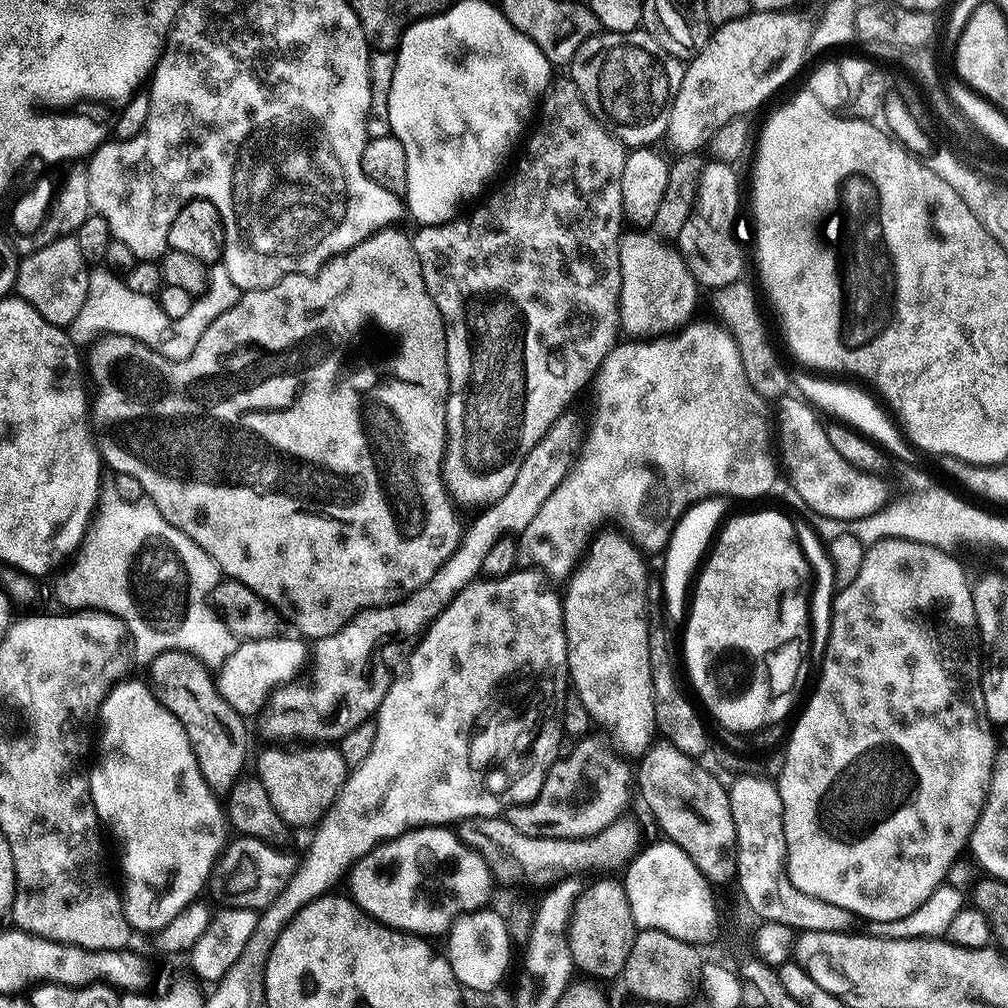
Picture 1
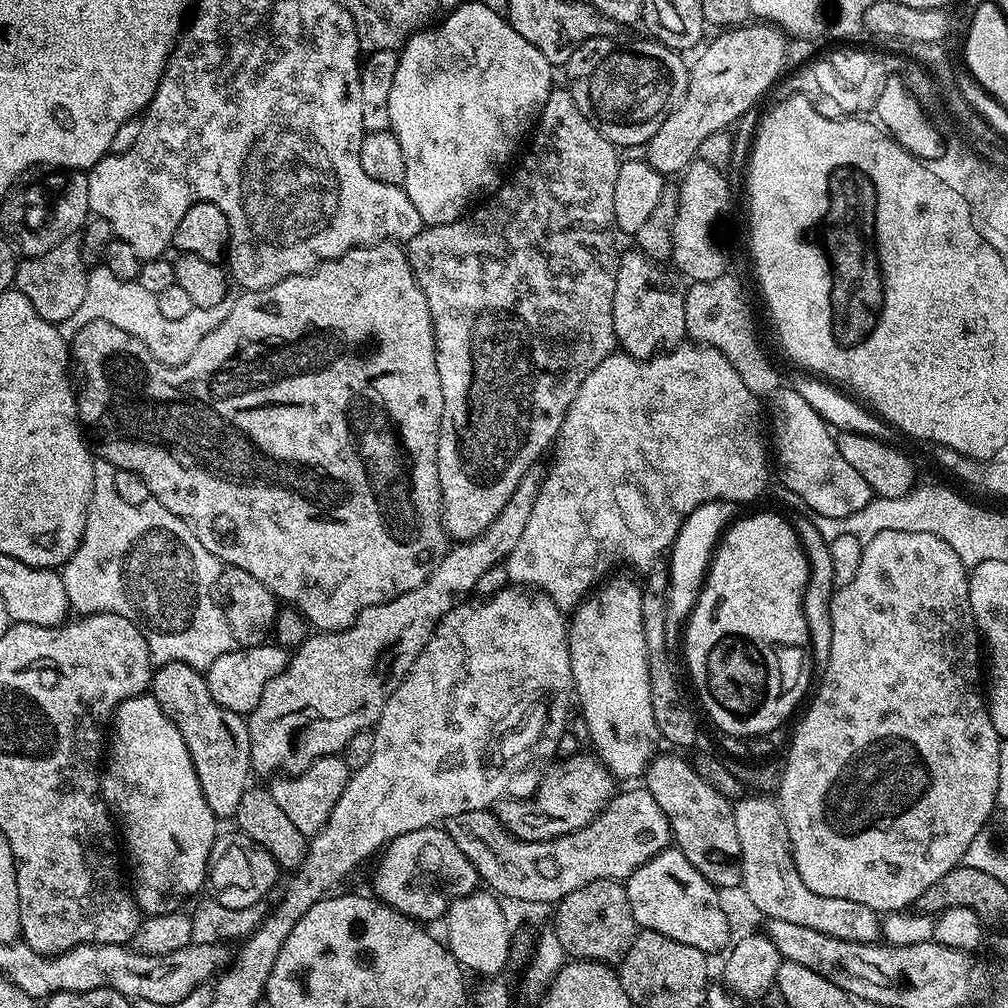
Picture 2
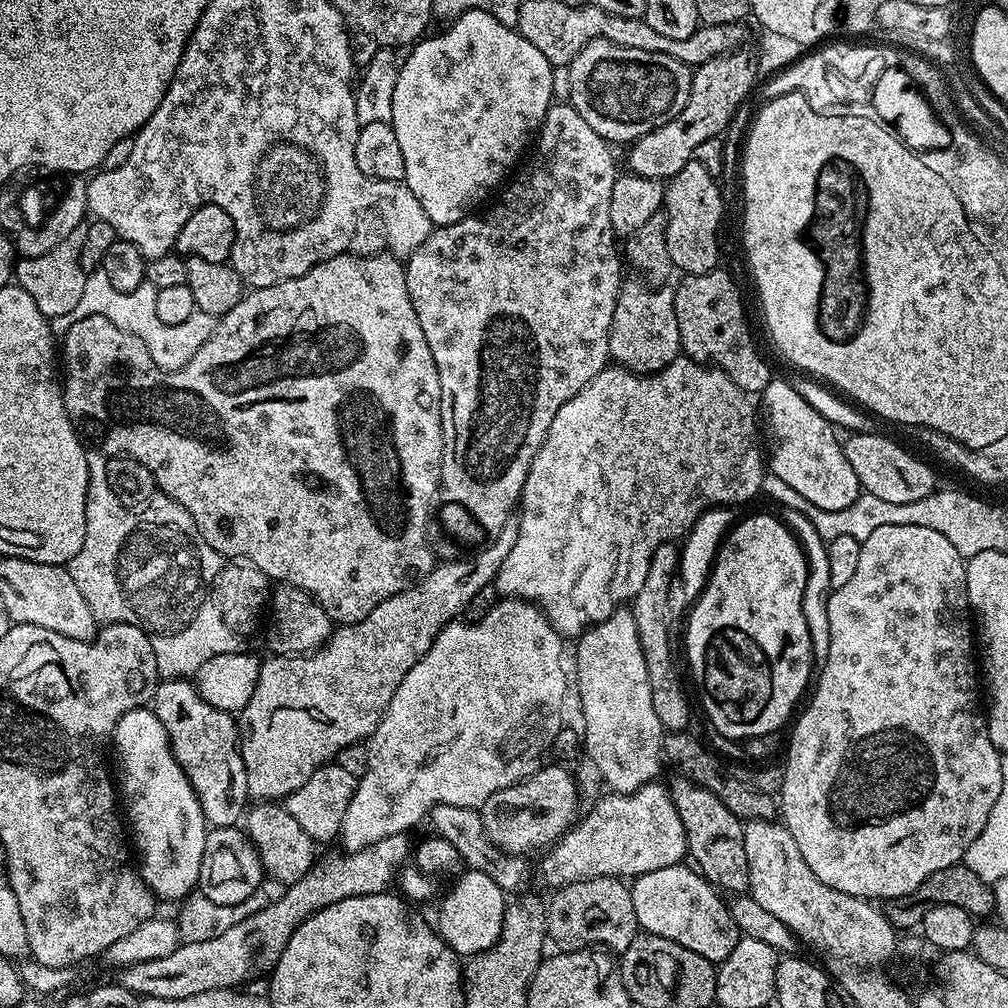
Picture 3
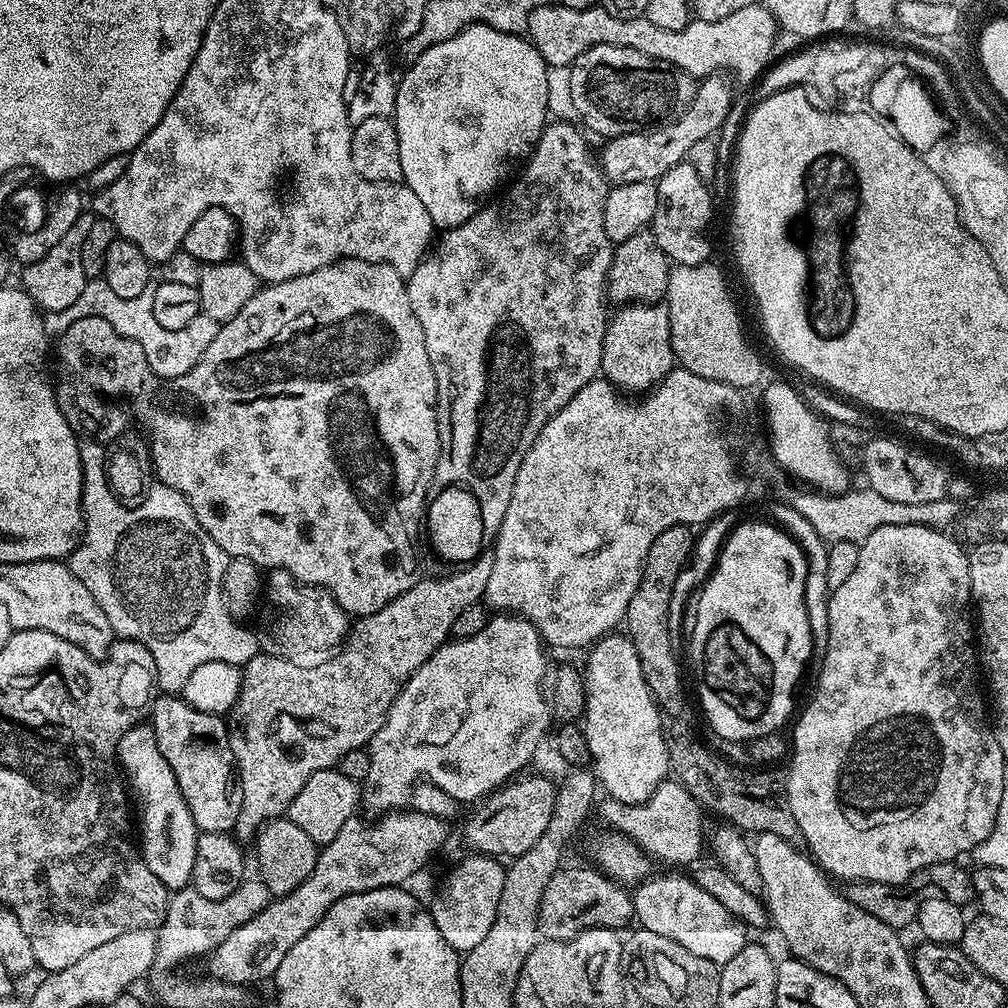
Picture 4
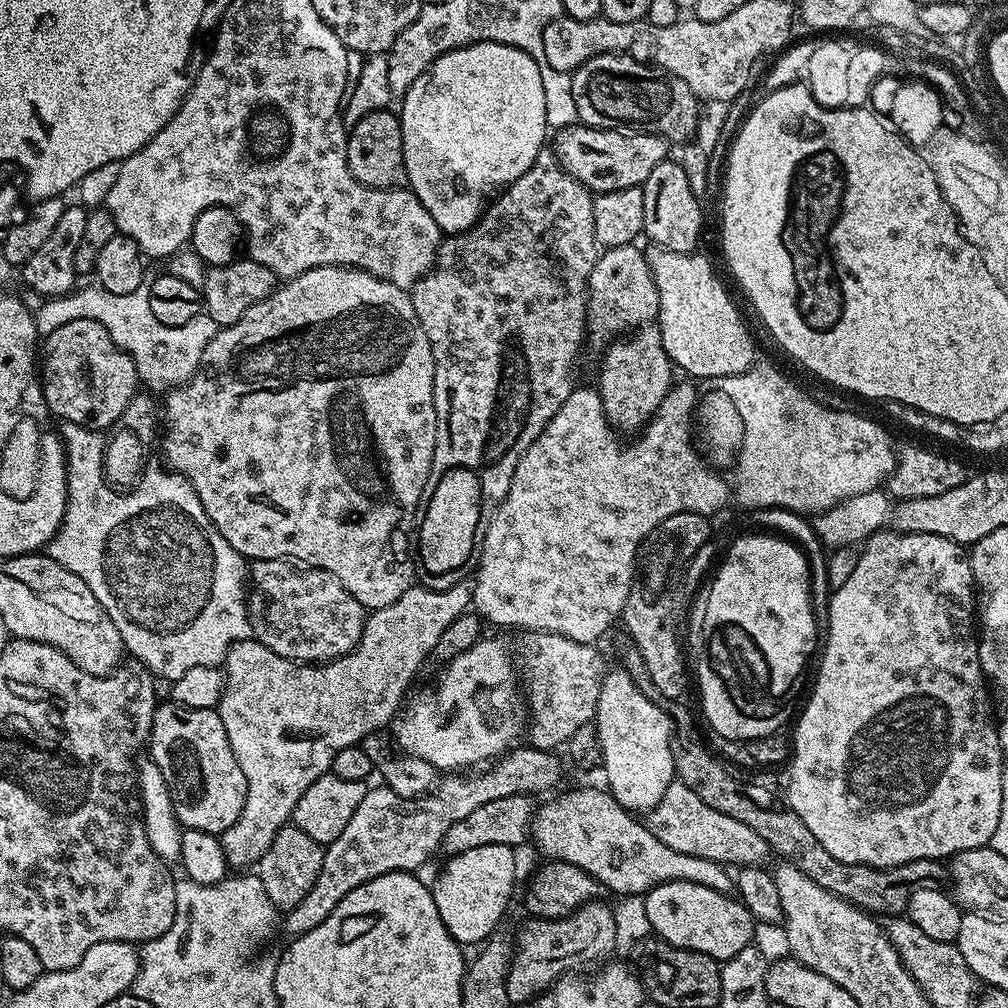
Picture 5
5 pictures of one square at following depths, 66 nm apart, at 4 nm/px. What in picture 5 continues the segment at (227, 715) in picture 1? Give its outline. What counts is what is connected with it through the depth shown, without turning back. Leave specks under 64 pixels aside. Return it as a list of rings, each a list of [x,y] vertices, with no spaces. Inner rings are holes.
[[[161,703],[152,716],[151,744],[150,759],[166,778],[176,816],[184,828],[219,834],[238,822],[246,802],[246,774],[230,750],[219,711]]]

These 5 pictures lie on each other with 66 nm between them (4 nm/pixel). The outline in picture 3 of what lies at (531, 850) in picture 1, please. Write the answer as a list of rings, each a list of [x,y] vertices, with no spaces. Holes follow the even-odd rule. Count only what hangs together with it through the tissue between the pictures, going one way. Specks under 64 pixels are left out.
[[[655,780],[643,784],[633,792],[609,791],[601,795],[589,807],[593,808],[585,816],[583,813],[564,835],[543,853],[545,856],[540,868],[544,871],[545,882],[552,884],[551,886],[559,886],[599,876],[635,878],[649,873],[650,870],[665,869],[666,866],[681,863],[687,857],[688,850],[685,826],[682,824],[682,818],[678,816],[677,808],[673,806],[667,785],[660,783],[661,781]],[[435,804],[430,813],[431,820],[431,831],[442,837],[446,842],[450,842],[450,846],[454,846],[454,850],[458,850],[461,861],[471,871],[490,874],[490,878],[494,878],[494,882],[506,894],[516,894],[523,889],[520,887],[528,880],[528,864],[524,861],[527,859],[515,852],[503,852],[501,848],[494,846],[494,842],[490,842],[486,830],[482,826],[482,818],[477,809],[467,808],[466,806]]]

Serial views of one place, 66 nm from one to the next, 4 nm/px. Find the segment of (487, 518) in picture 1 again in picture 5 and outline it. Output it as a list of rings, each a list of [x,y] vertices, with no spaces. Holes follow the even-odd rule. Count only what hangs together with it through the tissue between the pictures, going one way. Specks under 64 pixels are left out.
[[[468,582],[455,584],[441,592],[431,586],[414,586],[406,590],[398,602],[375,609],[365,619],[362,638],[355,652],[327,661],[323,666],[282,658],[255,638],[239,640],[228,649],[222,665],[224,693],[218,711],[222,726],[226,726],[230,750],[234,750],[234,758],[238,758],[242,774],[246,774],[246,802],[242,806],[242,814],[234,826],[219,833],[229,869],[244,870],[247,864],[259,865],[262,854],[266,854],[274,840],[274,834],[291,821],[298,798],[302,798],[318,778],[329,775],[334,754],[338,754],[338,750],[357,747],[366,737],[393,723],[409,695],[408,687],[416,671],[423,666],[427,656],[435,653],[442,630],[446,630],[454,618],[469,611],[471,603],[472,584]]]

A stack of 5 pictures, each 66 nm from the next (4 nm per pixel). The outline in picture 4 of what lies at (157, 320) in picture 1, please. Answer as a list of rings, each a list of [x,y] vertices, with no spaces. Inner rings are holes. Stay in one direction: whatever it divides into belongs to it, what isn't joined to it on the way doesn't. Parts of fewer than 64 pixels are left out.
[[[92,278],[82,290],[82,294],[78,294],[78,298],[74,298],[74,302],[70,306],[57,312],[44,312],[44,326],[49,330],[63,330],[78,318],[87,316],[106,318],[106,322],[110,322],[110,326],[114,326],[114,330],[120,336],[138,342],[138,346],[142,346],[144,361],[150,366],[153,377],[165,380],[190,371],[198,362],[198,358],[202,358],[202,354],[206,354],[206,346],[210,346],[210,342],[214,342],[214,338],[218,338],[218,330],[221,325],[221,321],[201,314],[190,318],[190,322],[186,322],[186,326],[182,326],[182,330],[166,330],[166,326],[160,325],[154,318],[151,291],[138,294],[138,298],[118,298],[118,294],[114,294],[114,290],[110,290],[110,286],[106,286],[104,279]]]

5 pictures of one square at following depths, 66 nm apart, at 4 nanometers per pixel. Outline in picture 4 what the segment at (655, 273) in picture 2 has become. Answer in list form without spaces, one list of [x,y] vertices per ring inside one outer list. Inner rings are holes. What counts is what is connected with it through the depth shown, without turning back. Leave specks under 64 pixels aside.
[[[633,302],[611,313],[602,342],[600,372],[603,379],[624,394],[643,394],[665,380],[677,367],[670,342],[670,314],[667,303]]]

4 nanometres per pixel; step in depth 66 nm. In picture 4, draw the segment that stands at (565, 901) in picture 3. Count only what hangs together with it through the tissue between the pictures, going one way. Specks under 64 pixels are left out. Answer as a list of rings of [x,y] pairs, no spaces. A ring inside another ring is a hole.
[[[562,866],[546,882],[546,888],[542,890],[542,902],[540,903],[540,930],[549,940],[569,940],[577,936],[587,928],[615,928],[623,929],[623,924],[633,919],[632,910],[633,893],[623,884],[617,883],[609,876],[605,876],[599,867],[592,868],[568,868]]]

